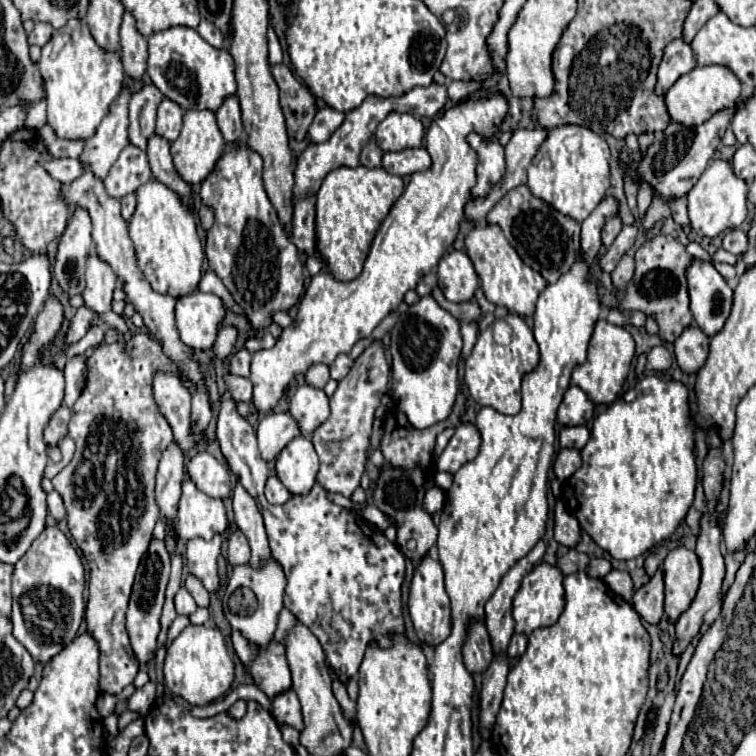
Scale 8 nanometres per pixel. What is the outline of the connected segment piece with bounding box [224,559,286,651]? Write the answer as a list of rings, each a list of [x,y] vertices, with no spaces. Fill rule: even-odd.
[[[272,559],[270,565],[266,565],[266,569],[250,569],[250,565],[242,565],[242,567],[234,567],[232,569],[232,577],[228,581],[228,591],[224,597],[224,615],[230,621],[230,625],[234,629],[238,629],[256,649],[266,649],[274,637],[276,631],[276,623],[278,623],[278,615],[282,611],[282,597],[284,597],[284,587],[286,587],[286,577],[282,573],[282,567]],[[238,587],[250,587],[258,599],[258,609],[252,615],[234,615],[228,609],[228,597],[238,589]]]

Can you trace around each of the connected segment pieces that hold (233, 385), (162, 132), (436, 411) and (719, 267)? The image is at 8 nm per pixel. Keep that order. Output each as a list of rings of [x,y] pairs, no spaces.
[[[228,375],[228,377],[226,377],[226,385],[228,385],[228,389],[232,391],[234,401],[252,403],[252,383],[250,383],[250,379],[236,377],[236,375]]]
[[[162,99],[158,105],[158,121],[156,121],[156,135],[164,137],[168,143],[174,143],[180,135],[184,111],[180,105],[174,105],[174,101]]]
[[[432,295],[420,297],[418,303],[410,305],[406,313],[402,313],[390,331],[390,351],[392,351],[392,399],[398,409],[408,417],[414,429],[428,429],[452,413],[458,395],[458,359],[462,351],[462,335],[460,323],[448,311],[444,311]]]
[[[713,263],[716,270],[722,275],[731,288],[735,289],[738,282],[737,272],[734,266],[725,263]]]

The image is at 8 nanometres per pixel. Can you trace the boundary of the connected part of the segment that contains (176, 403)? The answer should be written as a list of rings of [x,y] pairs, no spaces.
[[[156,371],[152,379],[152,391],[160,413],[166,417],[174,431],[174,439],[182,451],[190,451],[202,441],[202,435],[190,431],[190,391],[176,375]]]

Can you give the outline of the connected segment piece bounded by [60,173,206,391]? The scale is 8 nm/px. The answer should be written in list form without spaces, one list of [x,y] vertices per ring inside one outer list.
[[[82,173],[72,183],[62,185],[60,199],[68,205],[70,211],[74,211],[76,207],[88,211],[88,215],[92,219],[92,241],[94,241],[94,249],[96,249],[98,257],[112,267],[112,271],[116,273],[118,281],[122,281],[122,291],[126,293],[126,301],[132,303],[136,313],[142,315],[144,325],[148,327],[148,333],[162,345],[166,357],[170,357],[178,365],[178,369],[182,373],[182,379],[190,381],[192,383],[192,391],[196,391],[198,383],[204,381],[206,373],[200,367],[200,363],[192,357],[192,349],[188,345],[184,345],[182,339],[180,339],[180,333],[178,333],[178,327],[176,327],[176,315],[174,315],[176,299],[156,293],[150,287],[150,283],[146,281],[146,277],[140,271],[140,267],[138,267],[134,245],[132,245],[130,235],[128,235],[128,225],[120,217],[120,201],[114,201],[112,197],[106,197],[104,183],[98,181],[92,173]]]

